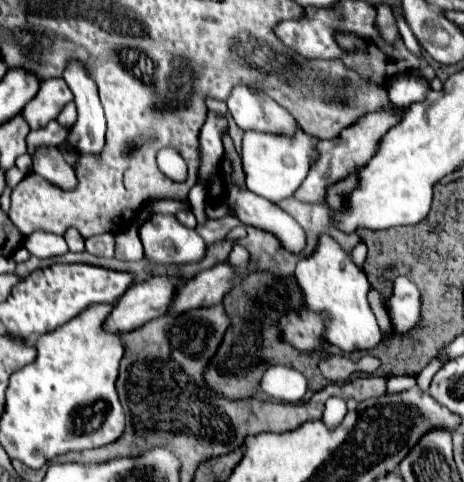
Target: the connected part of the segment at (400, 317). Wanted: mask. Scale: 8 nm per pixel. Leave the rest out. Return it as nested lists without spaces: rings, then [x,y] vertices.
[[[405,276],[395,278],[393,292],[385,302],[387,302],[385,306],[387,306],[389,320],[393,324],[393,330],[399,336],[411,332],[423,318],[423,314],[421,314],[421,292]]]

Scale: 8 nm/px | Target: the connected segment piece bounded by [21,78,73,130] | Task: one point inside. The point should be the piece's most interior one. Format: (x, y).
(53, 95)

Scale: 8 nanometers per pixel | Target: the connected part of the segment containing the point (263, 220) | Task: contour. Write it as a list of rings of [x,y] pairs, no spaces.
[[[235,186],[227,188],[227,202],[235,206],[237,218],[243,224],[273,234],[285,250],[293,254],[301,254],[305,250],[307,240],[303,228],[277,204],[259,198],[249,190],[237,190]]]

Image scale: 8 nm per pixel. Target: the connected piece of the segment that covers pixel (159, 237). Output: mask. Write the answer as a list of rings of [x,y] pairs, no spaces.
[[[155,216],[155,220],[147,220],[147,224],[141,224],[139,236],[145,248],[145,258],[155,262],[155,264],[195,264],[205,258],[207,246],[203,238],[195,232],[185,228],[175,220],[175,216]]]

